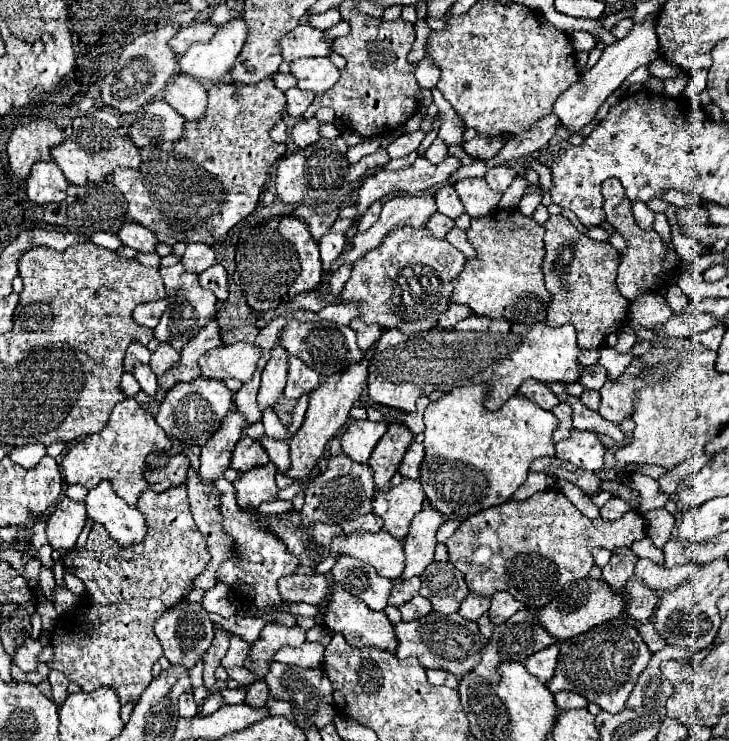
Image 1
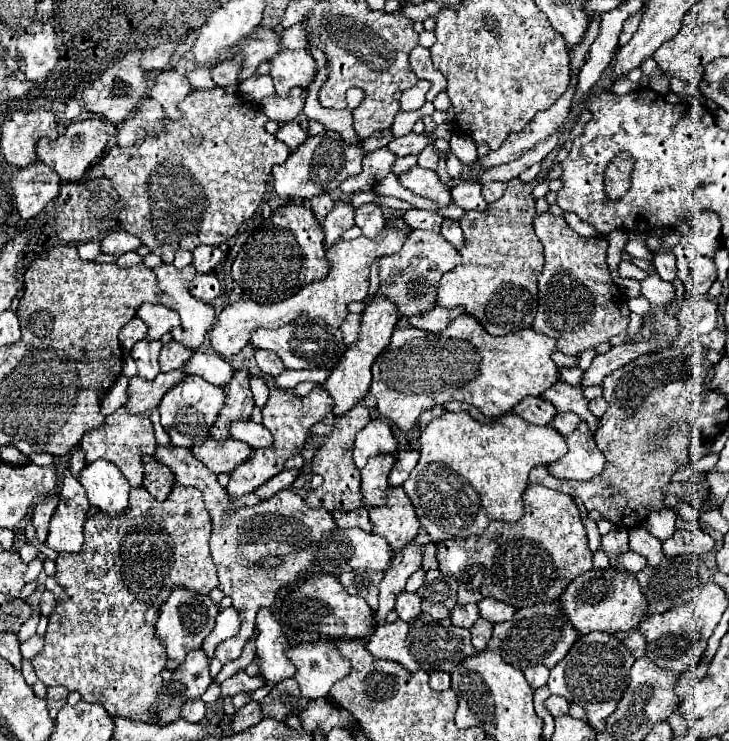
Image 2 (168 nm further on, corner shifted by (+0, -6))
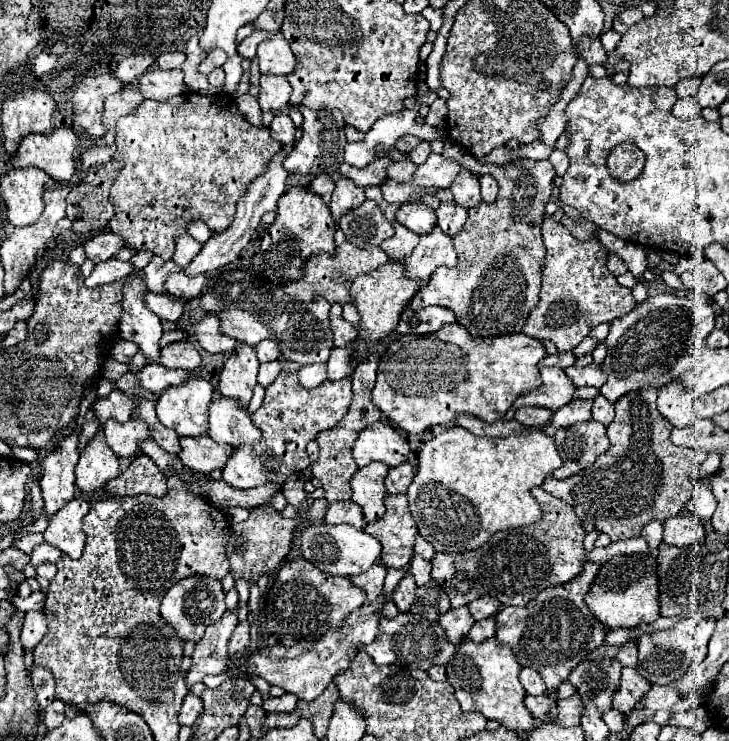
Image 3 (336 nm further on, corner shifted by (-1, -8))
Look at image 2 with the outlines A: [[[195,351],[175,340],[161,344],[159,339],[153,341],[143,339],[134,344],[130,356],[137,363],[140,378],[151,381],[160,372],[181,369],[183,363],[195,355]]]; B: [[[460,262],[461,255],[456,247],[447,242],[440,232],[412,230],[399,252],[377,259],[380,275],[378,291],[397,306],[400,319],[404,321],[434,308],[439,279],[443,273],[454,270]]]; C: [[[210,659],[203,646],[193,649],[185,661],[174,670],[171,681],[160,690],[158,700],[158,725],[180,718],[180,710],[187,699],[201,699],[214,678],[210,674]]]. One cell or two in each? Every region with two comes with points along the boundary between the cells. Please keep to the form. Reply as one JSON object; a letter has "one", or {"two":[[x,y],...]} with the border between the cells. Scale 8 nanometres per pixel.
{"A":{"two":[[163,344],[160,347],[157,359],[160,371]]},"B":"one","C":"one"}

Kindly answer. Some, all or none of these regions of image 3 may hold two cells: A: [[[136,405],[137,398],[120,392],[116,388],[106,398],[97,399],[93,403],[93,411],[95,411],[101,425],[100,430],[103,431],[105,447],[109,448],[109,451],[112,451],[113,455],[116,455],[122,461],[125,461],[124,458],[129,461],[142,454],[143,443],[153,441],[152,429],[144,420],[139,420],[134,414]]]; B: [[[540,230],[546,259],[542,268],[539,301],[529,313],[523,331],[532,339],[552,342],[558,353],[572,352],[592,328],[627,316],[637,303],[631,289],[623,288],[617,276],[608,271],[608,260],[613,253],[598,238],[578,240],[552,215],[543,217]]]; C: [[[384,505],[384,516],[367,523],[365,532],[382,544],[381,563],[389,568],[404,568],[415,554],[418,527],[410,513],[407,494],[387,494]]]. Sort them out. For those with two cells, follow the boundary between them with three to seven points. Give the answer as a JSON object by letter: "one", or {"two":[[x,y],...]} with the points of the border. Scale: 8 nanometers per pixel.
{"A":{"two":[[133,413],[125,422],[109,418],[102,426]]},"B":"one","C":"one"}

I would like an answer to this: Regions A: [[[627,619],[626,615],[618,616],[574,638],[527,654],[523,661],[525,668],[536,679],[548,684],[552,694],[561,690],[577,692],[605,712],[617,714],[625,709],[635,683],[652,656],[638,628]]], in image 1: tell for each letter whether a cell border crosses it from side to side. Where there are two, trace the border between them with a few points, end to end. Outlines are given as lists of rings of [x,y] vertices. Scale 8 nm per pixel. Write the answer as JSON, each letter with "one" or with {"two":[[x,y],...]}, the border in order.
{"A":{"two":[[558,643],[557,661],[548,683]]}}

